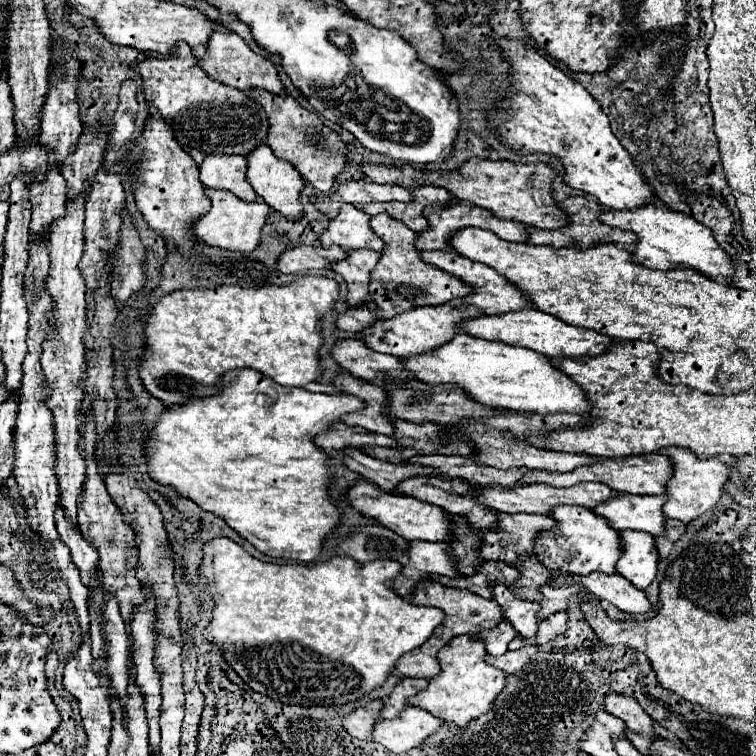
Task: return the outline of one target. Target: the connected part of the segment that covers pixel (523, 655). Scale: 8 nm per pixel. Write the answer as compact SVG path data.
M527 649L507 651L507 653L501 655L501 657L491 657L491 655L487 655L487 663L491 663L493 667L505 671L507 675L513 675L513 673L521 671L525 663L529 663L529 655L527 655Z

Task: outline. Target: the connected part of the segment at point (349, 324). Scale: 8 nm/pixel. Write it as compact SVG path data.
M359 307L359 309L349 309L347 313L337 317L337 327L341 331L359 335L363 329L367 329L369 325L373 325L375 321L379 321L379 317L375 315L373 307Z

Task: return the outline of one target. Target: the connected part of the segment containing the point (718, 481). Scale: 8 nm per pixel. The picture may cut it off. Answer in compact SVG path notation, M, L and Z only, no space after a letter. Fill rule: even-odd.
M667 447L661 453L667 453L675 465L675 477L671 477L671 485L667 487L667 505L663 507L663 513L667 517L679 519L683 523L691 523L695 517L703 515L707 509L717 505L719 497L725 493L725 485L733 471L729 463L723 463L719 457L701 459L689 449Z

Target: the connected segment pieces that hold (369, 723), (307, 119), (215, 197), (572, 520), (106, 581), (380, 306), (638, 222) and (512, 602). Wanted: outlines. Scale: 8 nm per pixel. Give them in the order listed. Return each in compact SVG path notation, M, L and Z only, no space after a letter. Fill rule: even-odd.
M374 700L366 707L357 708L351 715L343 719L343 727L347 729L349 735L363 739L363 741L373 741L373 727L381 719L380 710L383 707L381 700Z
M253 89L251 99L255 99L259 105L263 105L263 109L269 117L271 129L267 135L267 145L273 149L273 153L279 159L289 161L301 173L301 177L307 183L311 183L313 187L317 187L319 191L323 191L323 193L331 191L335 177L347 167L347 155L349 155L349 147L339 137L339 133L335 133L331 127L323 125L321 119L317 117L317 113L303 109L291 95L273 95L269 91Z
M207 189L207 197L211 199L211 209L201 221L195 225L195 235L205 241L207 245L221 247L227 251L253 251L261 243L263 227L267 225L267 217L273 213L269 205L265 203L245 203L237 199L229 191L219 191L219 189Z
M559 507L551 517L557 521L557 527L549 533L539 535L539 541L535 541L535 555L539 561L549 569L563 569L567 573L577 575L589 575L593 571L615 575L617 573L617 561L623 555L623 541L621 531L609 525L601 515L593 513L585 507Z
M89 409L85 413L87 425L83 431L83 451L87 459L87 477L83 483L83 491L77 499L79 515L77 515L77 525L85 533L85 537L95 543L99 551L99 569L103 571L103 589L107 593L115 595L119 601L119 607L123 609L123 617L127 617L127 625L131 621L131 601L139 601L139 579L135 577L135 565L137 565L137 547L135 547L135 531L131 529L129 523L123 521L123 511L117 507L117 503L111 499L107 493L105 481L99 473L99 465L95 459L95 447L97 447L97 431L95 431L95 419L91 415L93 411Z
M379 213L371 217L371 229L375 229L375 233L379 233L379 237L383 237L387 243L377 267L371 271L371 297L381 319L393 319L405 311L425 305L439 307L455 297L467 297L473 293L471 285L465 285L459 277L423 261L421 251L415 249L417 233L411 231L403 221L397 221L387 213Z
M651 203L633 211L601 211L601 221L611 227L633 231L639 237L639 243L633 247L633 261L649 269L675 269L683 265L693 267L707 277L719 277L721 281L729 281L735 275L735 263L715 241L711 229L697 223L693 217L687 217L685 213Z
M497 585L495 587L495 601L499 601L499 605L503 605L505 609L505 617L513 623L515 631L521 637L535 637L537 635L537 627L539 627L539 609L541 605L535 601L527 601L527 599L519 599L513 595L513 591L505 585Z

